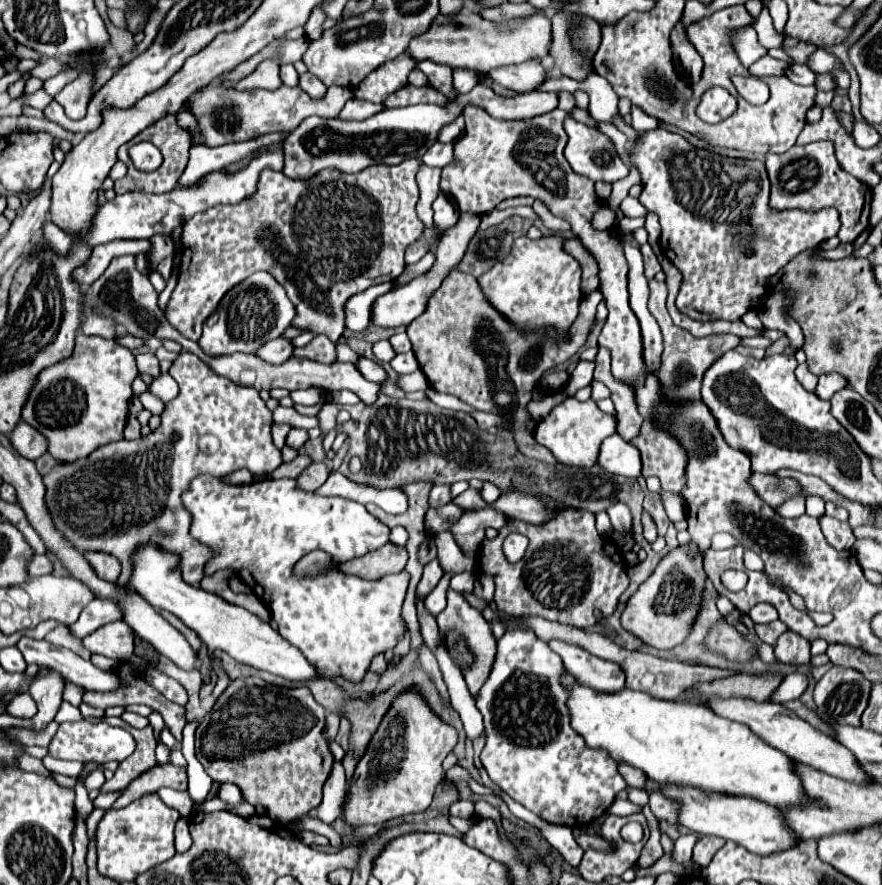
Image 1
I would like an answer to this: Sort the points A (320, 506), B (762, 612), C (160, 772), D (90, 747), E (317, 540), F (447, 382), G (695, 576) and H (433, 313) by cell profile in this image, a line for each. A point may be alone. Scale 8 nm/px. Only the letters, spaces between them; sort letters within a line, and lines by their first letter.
A E
B
C
D
F H
G

